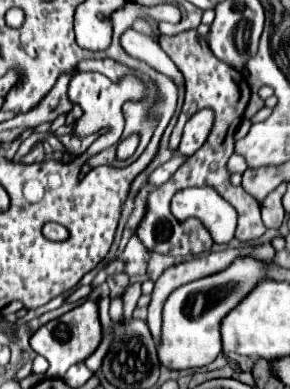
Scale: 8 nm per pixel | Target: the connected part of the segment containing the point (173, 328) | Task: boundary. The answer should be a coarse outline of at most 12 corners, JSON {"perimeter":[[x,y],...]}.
{"perimeter":[[242,256],[176,288],[160,362],[202,368],[222,352],[226,312],[268,278]]}

